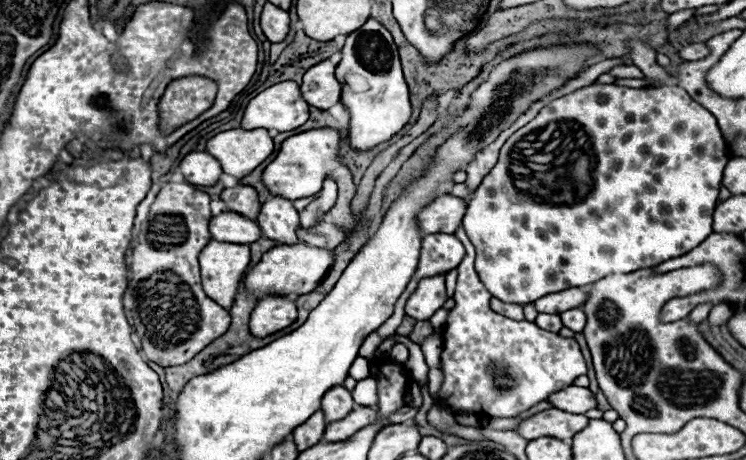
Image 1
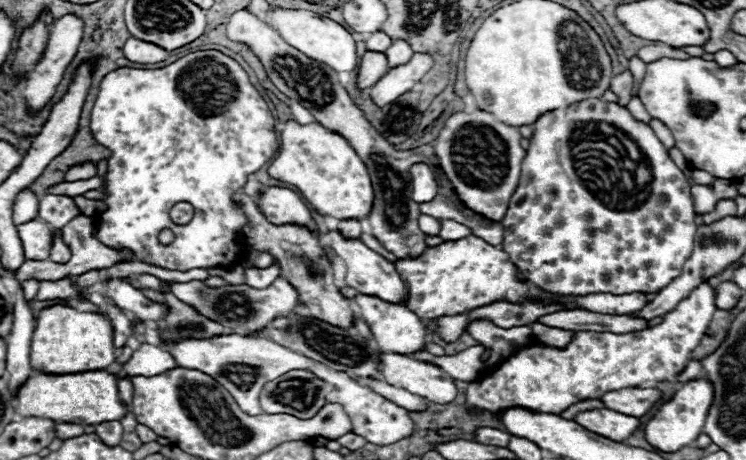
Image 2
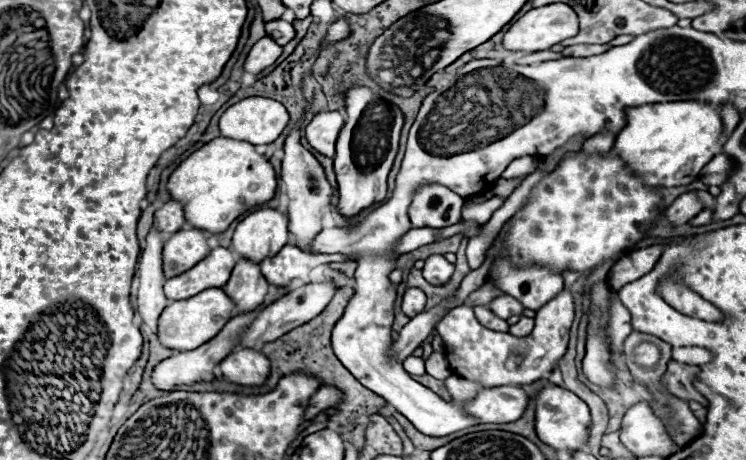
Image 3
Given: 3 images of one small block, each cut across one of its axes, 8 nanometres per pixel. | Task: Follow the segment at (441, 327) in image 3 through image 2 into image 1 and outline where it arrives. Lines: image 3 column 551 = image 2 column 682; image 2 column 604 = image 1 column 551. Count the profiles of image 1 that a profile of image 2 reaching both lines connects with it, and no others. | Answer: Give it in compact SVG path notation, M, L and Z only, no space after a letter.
M462 226L454 236L464 244L466 254L456 268L456 306L450 310L442 328L444 348L440 368L444 382L436 402L452 410L508 418L532 408L550 394L570 386L574 378L586 374L586 362L574 338L562 338L560 334L538 328L534 322L518 322L492 312L490 294L474 270L474 246Z

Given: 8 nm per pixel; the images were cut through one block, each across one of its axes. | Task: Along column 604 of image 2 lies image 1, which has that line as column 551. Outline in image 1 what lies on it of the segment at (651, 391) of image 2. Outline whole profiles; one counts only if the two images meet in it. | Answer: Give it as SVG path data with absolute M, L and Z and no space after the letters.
M568 386L560 392L554 392L548 396L548 402L564 412L572 412L572 414L586 414L588 410L596 408L596 398L588 388L580 388L580 386Z

